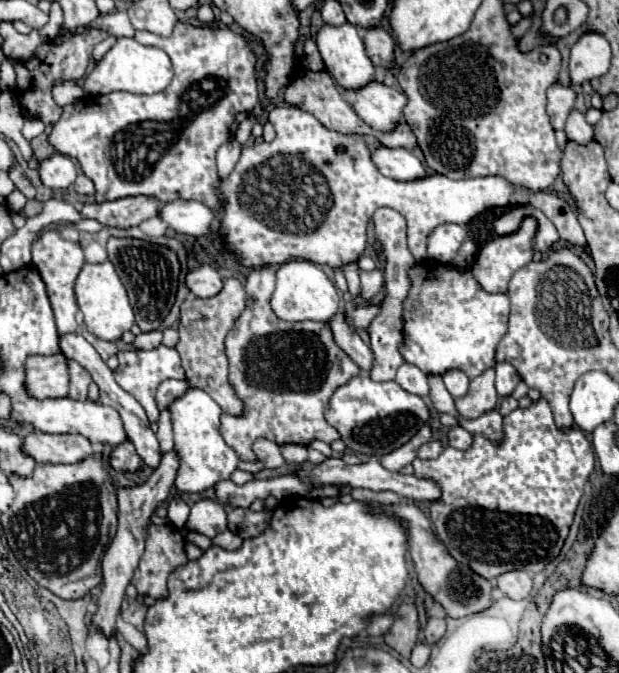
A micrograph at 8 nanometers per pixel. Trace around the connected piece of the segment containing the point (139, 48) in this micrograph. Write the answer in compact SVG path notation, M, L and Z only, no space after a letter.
M119 38L117 44L105 54L105 58L93 68L93 72L85 78L83 88L89 96L109 94L115 90L125 90L131 94L155 94L169 86L173 78L173 66L169 56L155 46L143 46L135 42L135 38Z

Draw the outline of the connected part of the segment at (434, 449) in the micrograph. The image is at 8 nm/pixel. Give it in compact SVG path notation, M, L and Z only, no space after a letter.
M429 440L427 444L423 444L423 446L419 448L417 456L419 456L419 458L437 458L437 456L441 454L441 450L443 450L443 444L441 444L439 440Z

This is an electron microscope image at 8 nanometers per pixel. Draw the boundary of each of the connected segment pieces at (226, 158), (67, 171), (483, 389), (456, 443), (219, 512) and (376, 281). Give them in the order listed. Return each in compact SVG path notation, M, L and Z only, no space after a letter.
M231 138L229 142L225 142L219 152L217 152L217 170L219 170L219 176L221 178L227 178L233 170L233 166L237 164L241 156L241 146L235 138Z
M53 154L51 158L43 160L39 166L39 174L45 186L65 190L69 188L77 178L77 166L69 156Z
M489 368L481 376L473 378L469 384L469 392L463 398L455 400L457 410L465 418L479 418L487 410L497 406L497 390L495 390L495 370Z
M453 426L451 432L449 432L449 446L453 448L459 448L459 450L467 450L473 442L473 434L463 430L461 426Z
M199 500L189 514L187 530L205 534L207 538L215 538L217 534L227 530L227 514L221 502L217 500Z
M376 269L374 271L359 271L361 288L360 294L363 300L371 300L380 291L383 290L385 285L385 278L383 271Z

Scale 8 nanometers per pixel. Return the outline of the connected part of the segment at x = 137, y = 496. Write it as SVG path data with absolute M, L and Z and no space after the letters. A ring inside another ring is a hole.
M169 452L161 458L159 468L149 476L149 480L143 486L135 486L135 488L117 488L117 498L119 498L119 526L117 526L117 534L111 540L105 556L103 556L103 588L101 588L101 596L99 596L99 610L93 616L93 624L91 628L95 630L103 630L107 636L113 634L115 630L115 622L119 618L119 610L121 610L121 602L125 598L125 588L131 582L131 576L139 564L139 558L145 550L145 538L147 538L147 528L151 524L151 516L155 512L155 508L167 500L171 486L175 482L175 474L179 468L179 460L175 452Z

